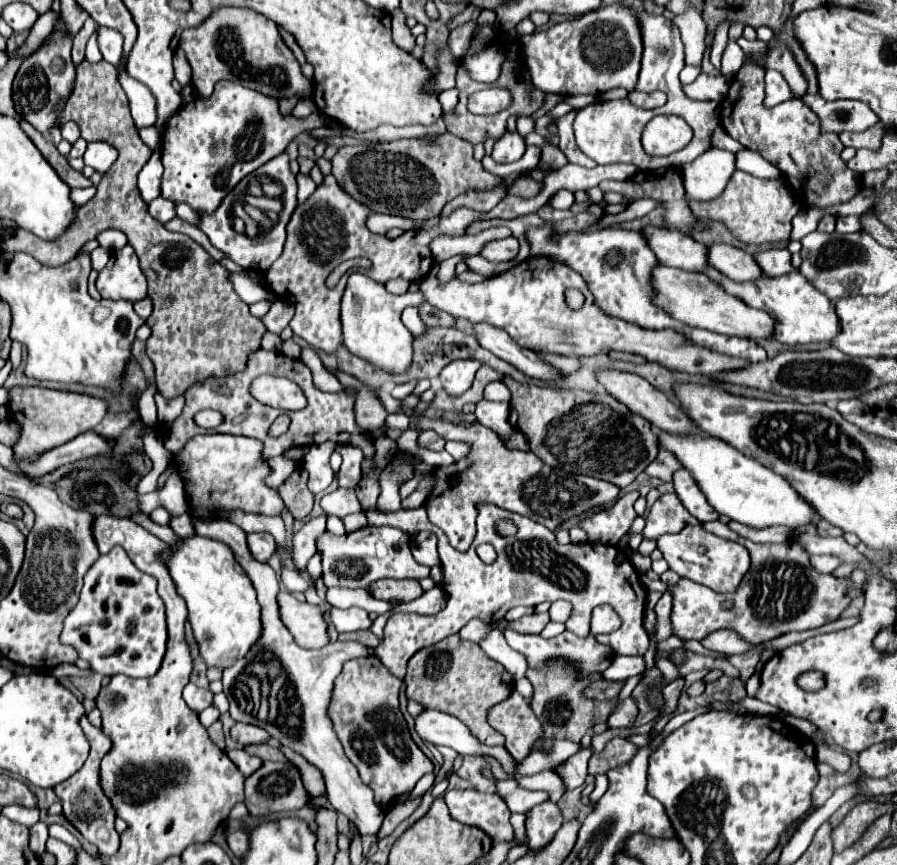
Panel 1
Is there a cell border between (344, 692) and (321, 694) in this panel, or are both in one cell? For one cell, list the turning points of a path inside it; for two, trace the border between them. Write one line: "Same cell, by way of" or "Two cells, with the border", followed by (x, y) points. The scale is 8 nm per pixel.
Two cells, with the border (374, 654), (347, 661), (334, 682), (333, 696), (328, 712), (334, 725), (334, 732), (337, 732), (343, 747)

